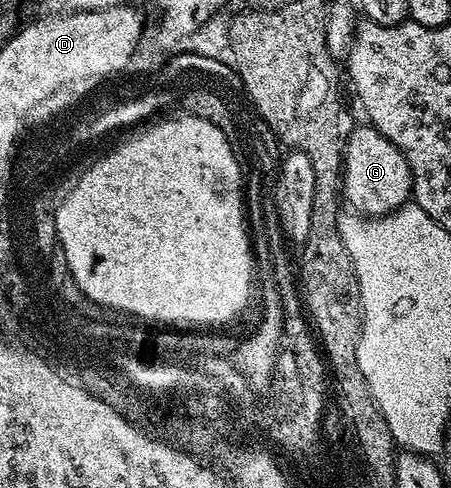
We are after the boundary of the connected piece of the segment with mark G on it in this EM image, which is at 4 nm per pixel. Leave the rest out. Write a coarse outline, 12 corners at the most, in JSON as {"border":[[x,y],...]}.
{"border":[[362,124],[343,148],[341,194],[382,216],[412,197],[405,156]]}

